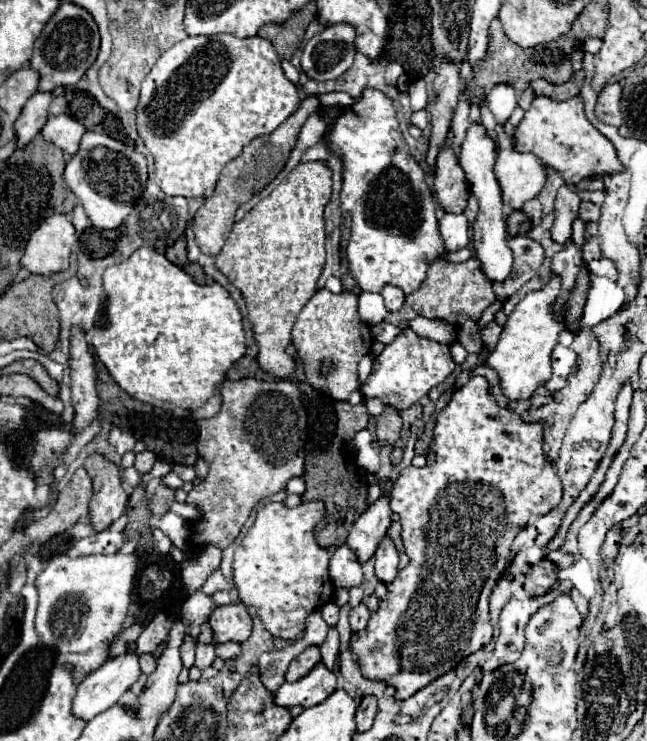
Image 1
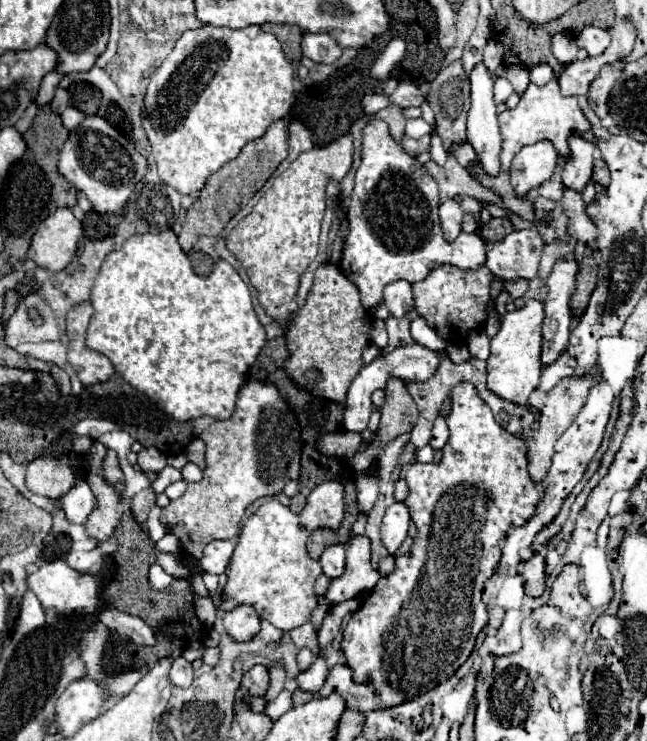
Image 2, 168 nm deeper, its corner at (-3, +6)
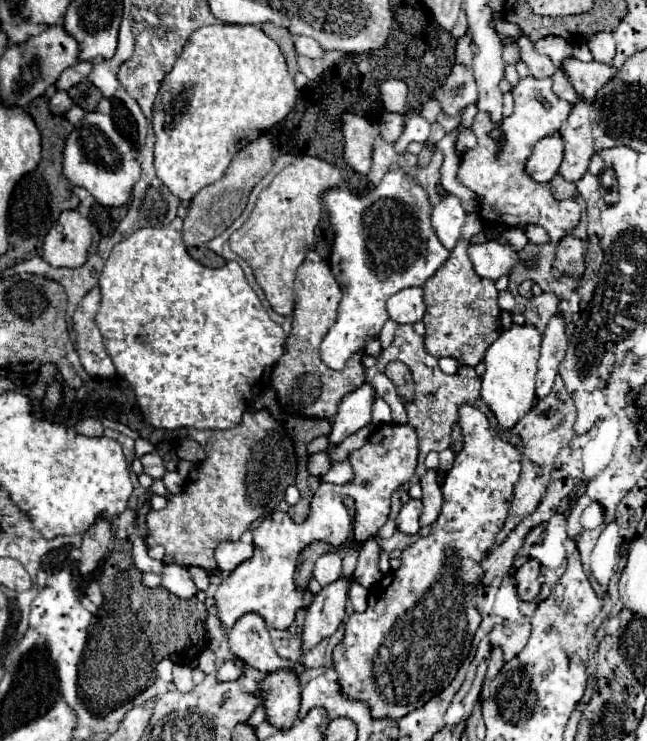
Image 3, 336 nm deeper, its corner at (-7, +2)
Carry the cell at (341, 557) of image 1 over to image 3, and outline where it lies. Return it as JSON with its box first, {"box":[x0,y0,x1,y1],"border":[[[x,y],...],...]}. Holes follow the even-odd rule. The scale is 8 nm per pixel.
{"box":[313,552,341,586],"border":[[[327,552],[323,554],[317,562],[315,562],[315,570],[313,570],[315,580],[321,586],[327,586],[331,582],[335,582],[341,576],[341,556],[335,552]]]}

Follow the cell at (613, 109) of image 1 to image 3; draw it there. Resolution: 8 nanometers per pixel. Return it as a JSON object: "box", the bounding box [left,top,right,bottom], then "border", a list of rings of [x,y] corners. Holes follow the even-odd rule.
{"box":[561,58,613,102],"border":[[[569,58],[561,66],[567,70],[567,76],[571,78],[571,84],[581,94],[585,102],[593,102],[599,88],[603,88],[613,78],[613,68],[609,64],[601,62],[579,62],[577,58]]]}

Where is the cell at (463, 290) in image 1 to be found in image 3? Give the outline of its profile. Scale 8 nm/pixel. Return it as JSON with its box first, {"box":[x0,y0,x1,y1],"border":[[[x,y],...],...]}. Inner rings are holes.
{"box":[423,214,501,366],"border":[[[469,214],[461,232],[457,246],[451,252],[451,258],[425,282],[423,298],[427,304],[427,312],[423,318],[425,324],[425,342],[427,350],[435,354],[435,358],[453,356],[463,362],[463,366],[475,366],[483,360],[485,350],[499,336],[497,320],[501,308],[497,304],[497,288],[489,278],[479,278],[471,266],[467,256],[467,246],[471,238],[483,230],[481,218],[477,214]]]}

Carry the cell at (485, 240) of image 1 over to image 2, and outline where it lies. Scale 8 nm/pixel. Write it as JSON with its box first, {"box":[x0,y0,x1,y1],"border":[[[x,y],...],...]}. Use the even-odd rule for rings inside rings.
{"box":[467,62,501,176],"border":[[[479,62],[471,74],[471,110],[467,116],[467,140],[471,142],[471,146],[477,152],[479,162],[483,164],[485,172],[489,176],[497,176],[499,174],[499,152],[501,152],[501,132],[499,132],[499,122],[497,122],[497,112],[495,112],[495,100],[493,100],[493,82],[495,82],[495,74],[483,64]]]}

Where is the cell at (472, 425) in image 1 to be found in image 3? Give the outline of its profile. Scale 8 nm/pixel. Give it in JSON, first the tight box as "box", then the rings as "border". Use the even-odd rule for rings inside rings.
{"box":[333,404,521,718],"border":[[[471,404],[459,408],[459,426],[463,432],[463,448],[455,456],[453,468],[447,472],[441,486],[443,506],[437,520],[431,524],[431,534],[405,548],[401,568],[383,576],[369,588],[367,610],[349,616],[345,622],[345,638],[333,650],[333,666],[339,674],[341,690],[349,698],[367,702],[373,718],[401,718],[441,694],[469,656],[473,636],[481,624],[475,598],[477,586],[485,574],[481,562],[495,546],[495,538],[505,526],[513,506],[513,490],[521,474],[521,454],[513,444],[503,442],[491,428],[487,416]]]}

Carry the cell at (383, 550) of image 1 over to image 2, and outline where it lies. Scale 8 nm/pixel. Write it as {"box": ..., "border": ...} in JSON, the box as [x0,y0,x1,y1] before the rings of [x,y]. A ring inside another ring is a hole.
{"box":[381,502,409,554],"border":[[[395,502],[393,506],[387,508],[385,516],[383,516],[383,524],[381,524],[381,540],[387,546],[389,554],[397,554],[399,546],[403,544],[407,530],[409,530],[409,510],[403,502]]]}

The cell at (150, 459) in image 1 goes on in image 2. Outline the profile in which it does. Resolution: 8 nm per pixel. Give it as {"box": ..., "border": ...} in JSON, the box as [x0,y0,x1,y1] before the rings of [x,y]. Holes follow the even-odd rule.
{"box":[139,448,167,472],"border":[[[143,448],[139,452],[139,468],[143,472],[161,472],[167,466],[167,458],[155,448]]]}

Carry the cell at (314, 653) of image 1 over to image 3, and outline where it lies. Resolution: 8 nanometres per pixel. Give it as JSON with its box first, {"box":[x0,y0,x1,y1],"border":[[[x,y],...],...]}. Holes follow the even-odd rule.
{"box":[229,612,299,672],"border":[[[255,612],[243,614],[233,624],[233,628],[229,630],[229,648],[237,658],[245,660],[249,666],[259,668],[263,672],[297,670],[299,668],[299,664],[295,664],[291,660],[281,660],[275,654],[267,624]]]}

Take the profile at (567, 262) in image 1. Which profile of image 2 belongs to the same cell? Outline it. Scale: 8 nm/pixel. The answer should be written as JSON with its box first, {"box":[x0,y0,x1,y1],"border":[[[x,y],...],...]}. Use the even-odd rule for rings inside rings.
{"box":[541,258,577,368],"border":[[[563,258],[553,266],[553,272],[547,280],[547,300],[545,300],[545,320],[543,320],[543,346],[541,346],[541,362],[543,368],[549,366],[563,354],[569,344],[569,324],[571,310],[569,298],[575,292],[575,276],[577,262],[573,258]]]}

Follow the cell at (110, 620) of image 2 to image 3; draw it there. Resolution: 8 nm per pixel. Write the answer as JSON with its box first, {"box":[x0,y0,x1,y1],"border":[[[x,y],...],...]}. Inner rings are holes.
{"box":[85,582,103,606],"border":[[[89,582],[85,594],[87,594],[87,598],[89,598],[95,606],[103,606],[103,594],[101,594],[101,588],[99,588],[97,582]]]}

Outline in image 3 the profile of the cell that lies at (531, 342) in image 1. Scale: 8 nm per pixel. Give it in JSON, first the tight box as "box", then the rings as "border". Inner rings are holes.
{"box":[481,324,541,430],"border":[[[513,324],[509,330],[501,332],[501,336],[485,352],[487,370],[481,378],[483,380],[481,398],[495,412],[501,430],[509,430],[511,426],[515,426],[515,422],[519,422],[519,418],[523,418],[523,414],[527,414],[527,410],[531,410],[531,406],[537,400],[535,374],[537,374],[539,348],[541,348],[541,334],[535,326]]]}

